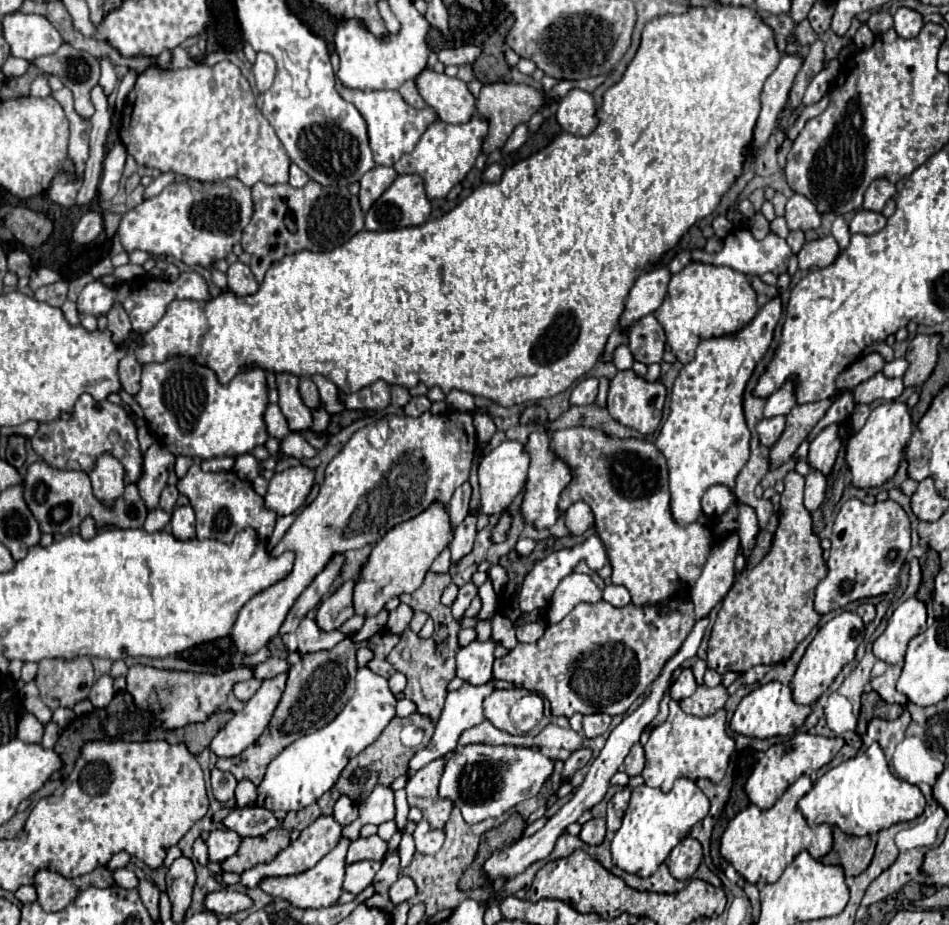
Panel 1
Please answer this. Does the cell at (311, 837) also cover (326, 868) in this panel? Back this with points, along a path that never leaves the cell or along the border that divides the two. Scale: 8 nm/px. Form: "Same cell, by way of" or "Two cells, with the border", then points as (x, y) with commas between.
Two cells, with the border (259, 886), (260, 882), (266, 878), (301, 874), (313, 868), (326, 854), (329, 854), (338, 845), (341, 837)

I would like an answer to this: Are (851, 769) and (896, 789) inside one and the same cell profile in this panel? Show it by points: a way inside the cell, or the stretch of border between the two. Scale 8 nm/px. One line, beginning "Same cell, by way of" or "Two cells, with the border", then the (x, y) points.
Same cell, by way of (862, 786), (892, 792)

